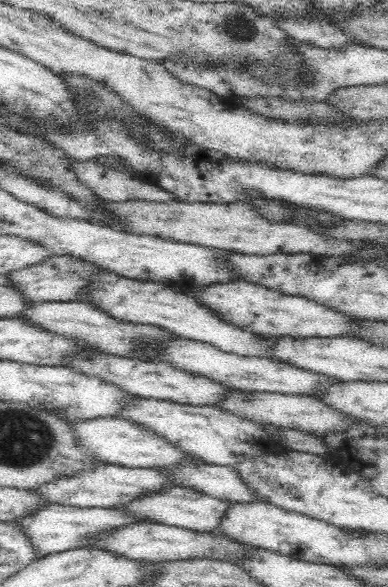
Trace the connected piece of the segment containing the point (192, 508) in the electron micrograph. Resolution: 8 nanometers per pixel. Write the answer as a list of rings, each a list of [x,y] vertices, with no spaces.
[[[176,486],[162,495],[148,495],[142,499],[132,501],[130,505],[120,508],[130,512],[132,516],[148,517],[148,520],[171,527],[180,527],[198,532],[219,532],[224,516],[230,509],[230,504],[225,500],[215,499],[210,495],[195,491],[193,488]]]

